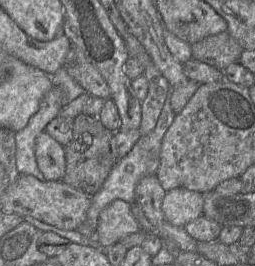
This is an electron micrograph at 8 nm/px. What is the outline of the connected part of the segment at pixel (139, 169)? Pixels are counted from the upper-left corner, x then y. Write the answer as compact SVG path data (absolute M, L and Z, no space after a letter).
M169 94L161 111L157 124L152 132L141 136L135 143L130 152L120 161L116 162L109 176L105 180L101 189L91 196L91 205L87 211L85 221L78 227L76 231L85 237L93 237L97 226L97 221L101 211L114 200L122 200L128 204L135 203L135 187L137 183L144 177L155 175L160 164L160 154L162 140L167 130L174 121L176 114L171 108Z

